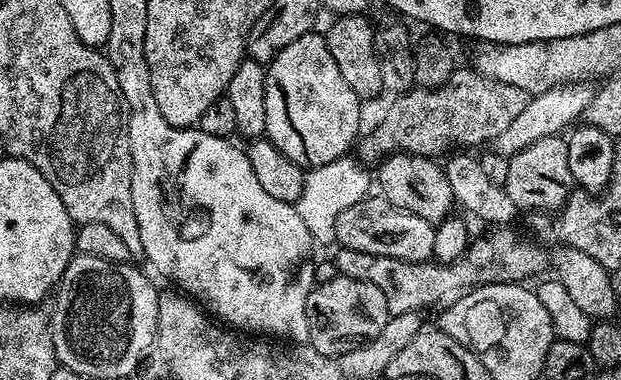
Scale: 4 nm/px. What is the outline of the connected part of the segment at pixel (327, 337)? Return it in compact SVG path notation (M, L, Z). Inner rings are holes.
M334 275L331 281L319 280L310 290L306 318L309 348L325 357L340 357L380 335L380 331L384 331L390 322L391 315L380 287L372 287L372 283L360 283L360 279Z

